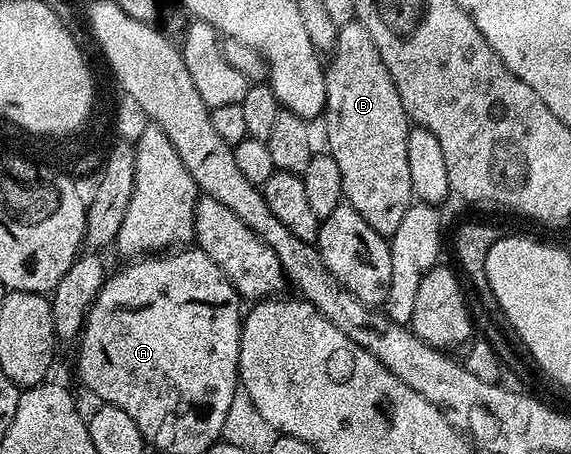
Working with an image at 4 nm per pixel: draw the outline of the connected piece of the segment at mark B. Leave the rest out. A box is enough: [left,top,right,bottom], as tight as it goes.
[323,18,415,238]

